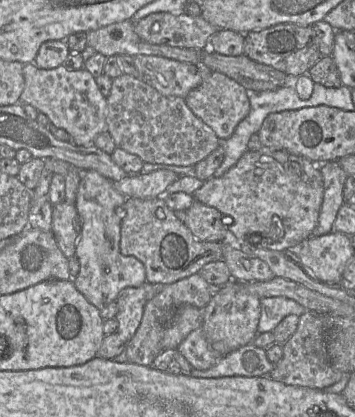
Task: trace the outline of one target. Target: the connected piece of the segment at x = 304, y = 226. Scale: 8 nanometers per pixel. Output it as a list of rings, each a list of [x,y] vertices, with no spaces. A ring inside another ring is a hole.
[[[262,148],[259,151],[250,151],[247,150],[239,158],[234,166],[232,166],[228,171],[226,171],[221,176],[214,176],[210,179],[203,182],[202,186],[197,189],[193,196],[195,200],[216,208],[221,213],[221,221],[223,226],[227,229],[229,233],[229,239],[233,241],[239,248],[241,243],[244,243],[244,240],[247,240],[251,246],[264,247],[271,250],[296,250],[298,245],[308,237],[312,235],[313,230],[315,229],[318,218],[320,214],[320,209],[323,202],[323,193],[324,193],[324,184],[323,177],[320,170],[320,165],[315,164],[309,159],[298,157],[296,155],[290,154],[286,151],[281,150],[266,150]]]

